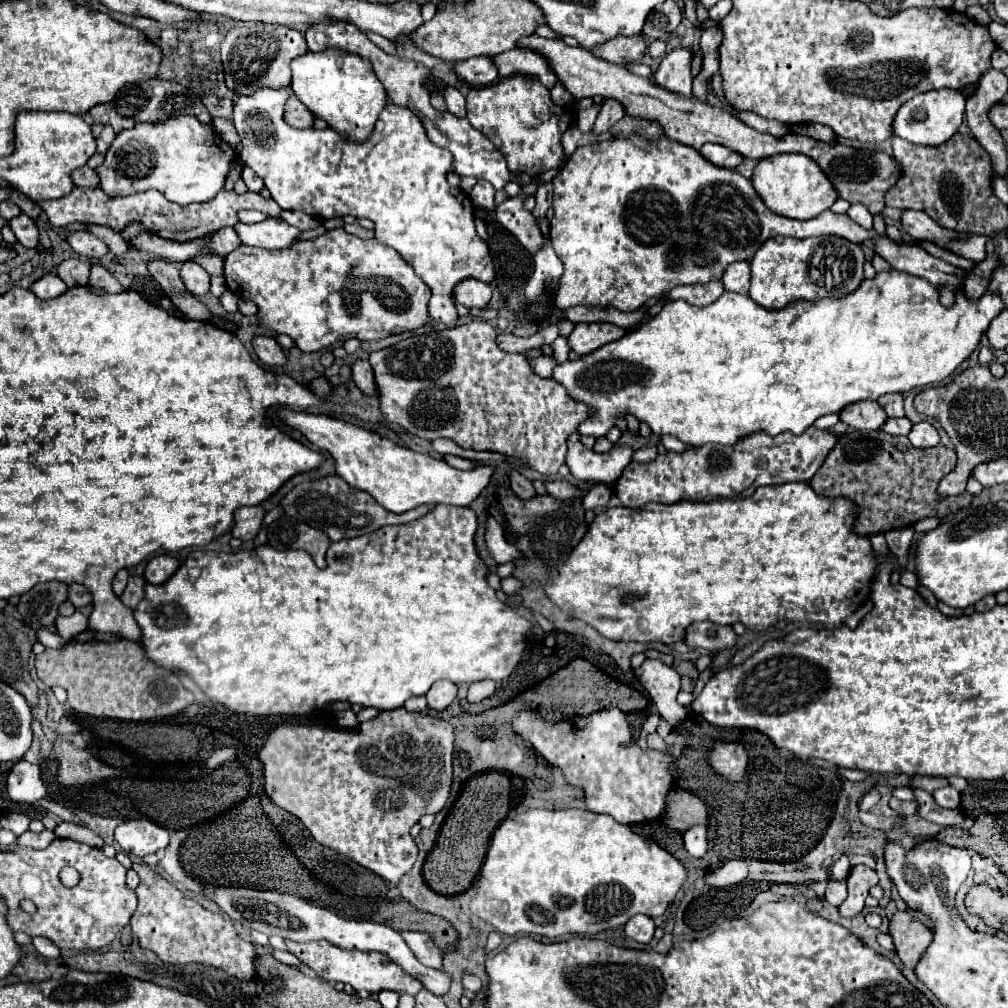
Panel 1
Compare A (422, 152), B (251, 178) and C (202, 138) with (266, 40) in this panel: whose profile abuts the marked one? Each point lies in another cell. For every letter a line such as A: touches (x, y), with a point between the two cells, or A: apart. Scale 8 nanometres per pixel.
A: touches (262, 88)
B: apart
C: apart

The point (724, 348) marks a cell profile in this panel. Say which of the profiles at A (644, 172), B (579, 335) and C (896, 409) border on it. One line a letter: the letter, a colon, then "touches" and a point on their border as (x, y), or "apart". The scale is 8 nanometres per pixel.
A: touches (933, 286)
B: touches (603, 344)
C: touches (889, 393)

